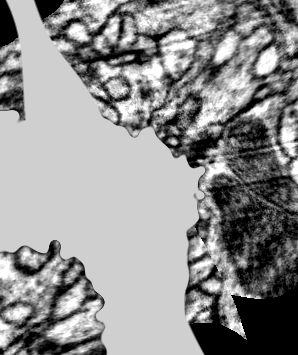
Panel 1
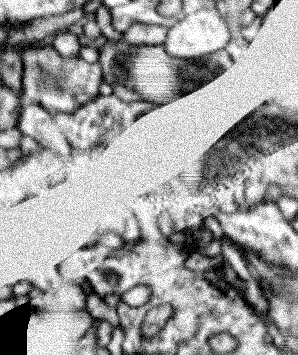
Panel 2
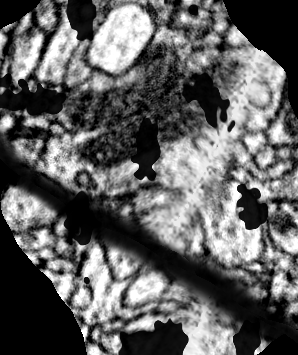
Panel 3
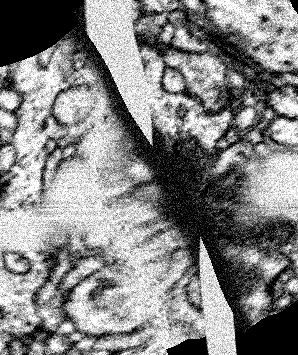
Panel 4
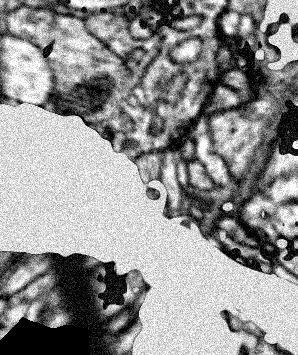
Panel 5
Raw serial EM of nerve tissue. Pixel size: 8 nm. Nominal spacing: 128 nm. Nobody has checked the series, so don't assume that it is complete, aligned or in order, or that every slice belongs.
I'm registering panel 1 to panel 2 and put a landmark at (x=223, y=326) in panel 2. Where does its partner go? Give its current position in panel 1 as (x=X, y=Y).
(x=5, y=304)

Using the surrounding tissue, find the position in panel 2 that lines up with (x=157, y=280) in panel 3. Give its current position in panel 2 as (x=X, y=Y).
(x=114, y=276)

